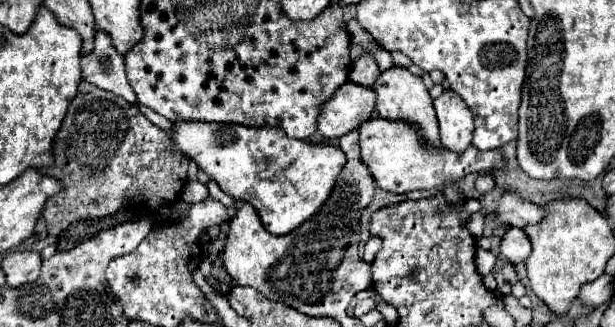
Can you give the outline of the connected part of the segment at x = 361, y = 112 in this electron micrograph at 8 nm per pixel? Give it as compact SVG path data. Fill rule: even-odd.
M353 81L343 83L337 89L337 95L325 103L319 115L319 133L327 139L339 139L349 131L357 129L367 121L377 103L377 91Z

